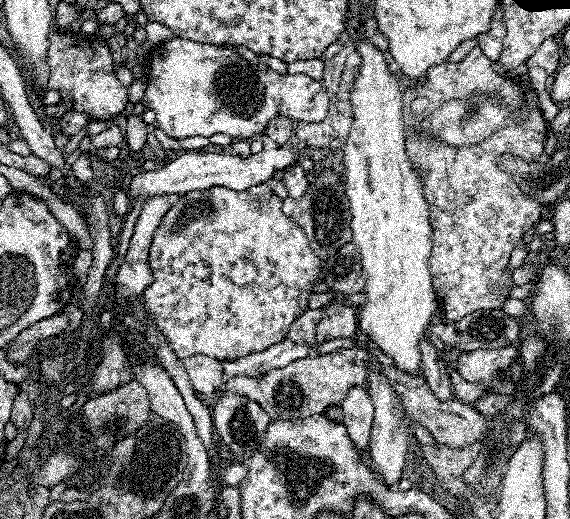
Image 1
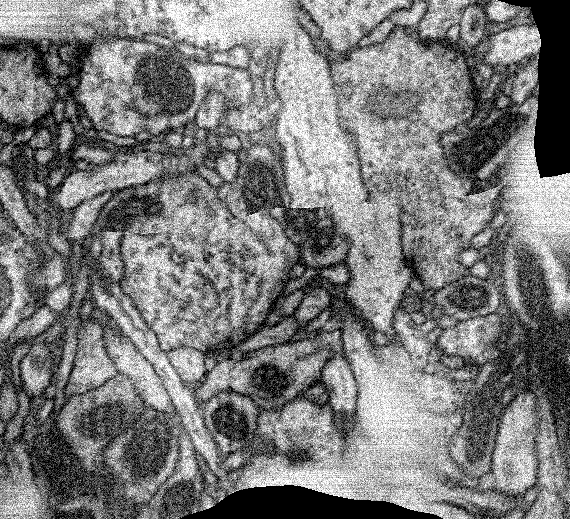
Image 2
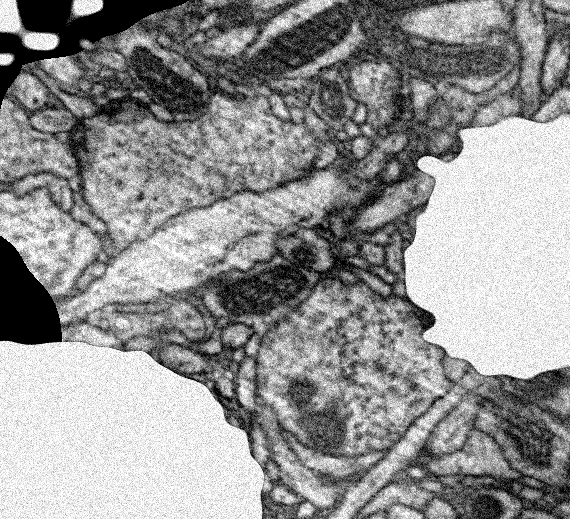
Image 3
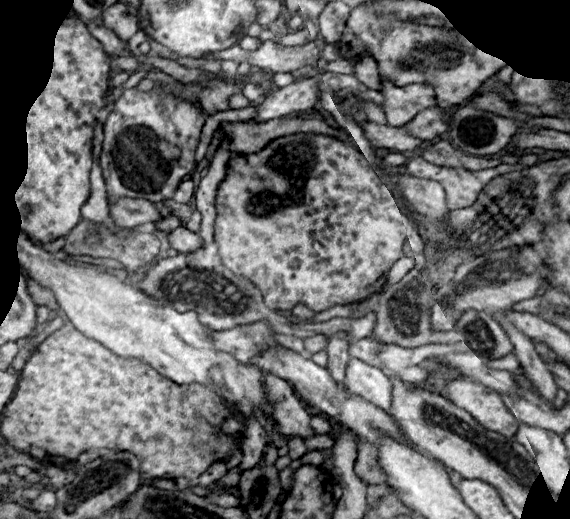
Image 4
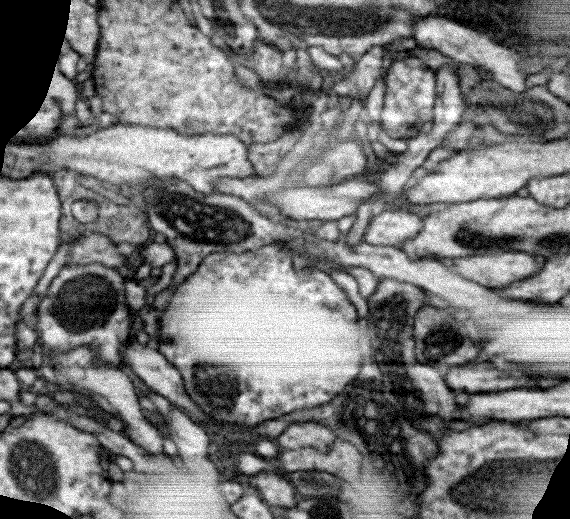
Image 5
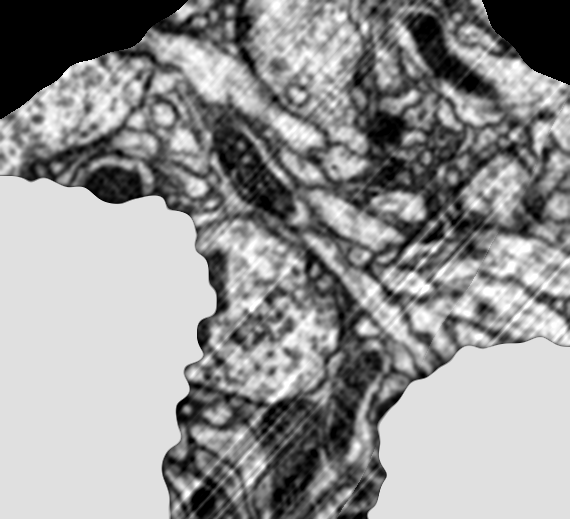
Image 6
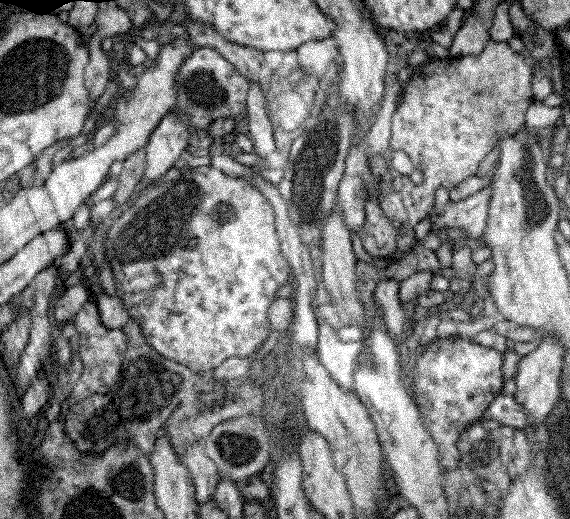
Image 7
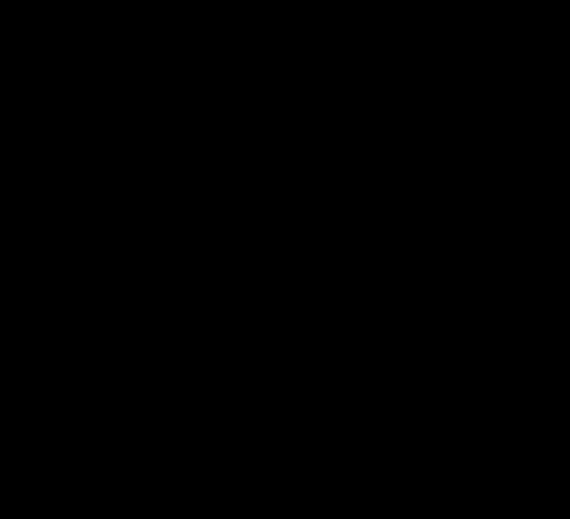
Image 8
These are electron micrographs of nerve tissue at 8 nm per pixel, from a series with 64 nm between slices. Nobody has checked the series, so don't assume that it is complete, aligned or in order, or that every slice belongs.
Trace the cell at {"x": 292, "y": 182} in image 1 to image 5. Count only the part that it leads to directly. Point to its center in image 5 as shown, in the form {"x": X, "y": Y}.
{"x": 157, "y": 255}

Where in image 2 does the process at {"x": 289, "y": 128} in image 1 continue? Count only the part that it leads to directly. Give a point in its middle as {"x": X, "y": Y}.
{"x": 209, "y": 114}

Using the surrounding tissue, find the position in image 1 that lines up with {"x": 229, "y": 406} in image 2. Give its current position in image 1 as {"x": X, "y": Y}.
{"x": 243, "y": 419}

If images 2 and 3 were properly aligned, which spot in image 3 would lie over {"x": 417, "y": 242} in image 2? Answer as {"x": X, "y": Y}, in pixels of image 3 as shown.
{"x": 291, "y": 162}

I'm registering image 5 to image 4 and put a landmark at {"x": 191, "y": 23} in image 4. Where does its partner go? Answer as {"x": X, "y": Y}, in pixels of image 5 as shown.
{"x": 58, "y": 443}

